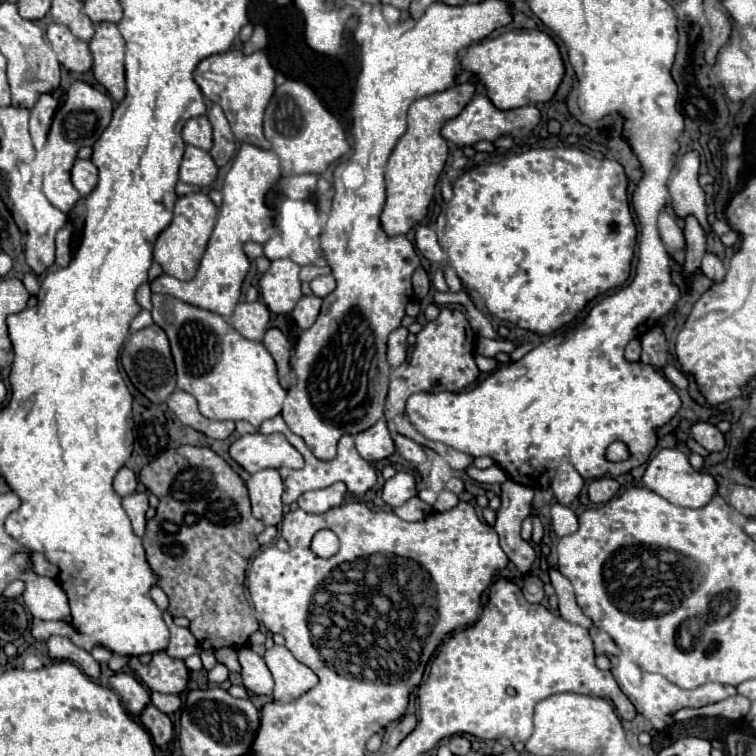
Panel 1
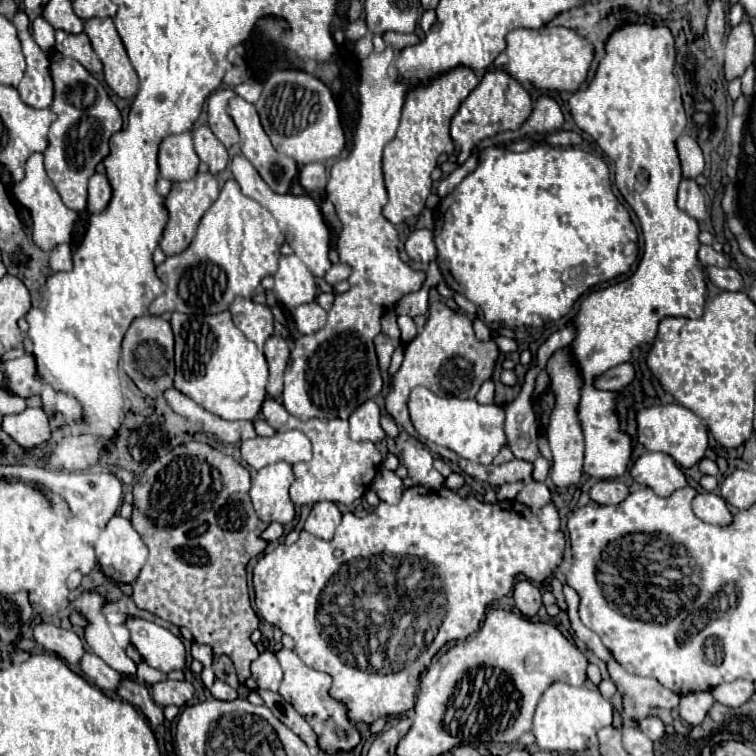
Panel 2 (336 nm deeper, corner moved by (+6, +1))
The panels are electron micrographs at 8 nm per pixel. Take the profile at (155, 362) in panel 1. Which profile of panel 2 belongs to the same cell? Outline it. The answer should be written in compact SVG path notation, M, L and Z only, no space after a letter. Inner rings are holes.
M141 315L137 317L125 339L123 339L123 369L131 377L131 381L151 399L163 395L165 389L173 387L173 377L175 377L175 363L173 363L173 331L169 321L153 315Z

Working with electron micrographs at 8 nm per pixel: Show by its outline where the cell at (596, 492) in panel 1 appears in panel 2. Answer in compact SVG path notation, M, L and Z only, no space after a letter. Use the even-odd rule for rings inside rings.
M607 479L607 481L597 481L591 487L589 495L599 505L617 505L629 495L629 487L625 483L621 483L621 481Z

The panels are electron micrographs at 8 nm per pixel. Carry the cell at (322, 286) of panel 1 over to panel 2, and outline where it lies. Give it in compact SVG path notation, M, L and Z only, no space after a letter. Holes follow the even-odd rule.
M335 263L335 265L333 265L329 271L327 271L325 281L327 281L329 285L337 285L339 281L347 279L347 277L349 277L349 273L351 273L349 265L345 265L345 263Z

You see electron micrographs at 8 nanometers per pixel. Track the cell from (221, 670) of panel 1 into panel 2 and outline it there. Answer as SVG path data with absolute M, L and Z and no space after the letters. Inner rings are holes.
M219 679L213 683L213 687L211 687L209 691L211 691L211 695L213 695L215 699L219 699L219 701L233 701L233 699L237 699L237 697L239 697L237 689L233 689L233 687L225 685L225 683L223 683L223 681L219 681Z

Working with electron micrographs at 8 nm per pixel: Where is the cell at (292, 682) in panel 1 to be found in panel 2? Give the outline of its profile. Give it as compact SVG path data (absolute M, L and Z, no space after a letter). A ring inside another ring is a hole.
M291 649L277 651L277 659L279 659L279 663L283 667L283 673L285 673L283 683L279 687L279 695L285 701L289 701L295 707L295 711L315 729L319 749L325 751L327 755L335 755L339 751L353 751L361 741L361 733L355 727L355 723L349 721L345 705L341 705L341 701L337 701L337 699L333 699L329 695L331 675L321 673L321 671L305 665L299 659L299 655L295 651L291 651Z

